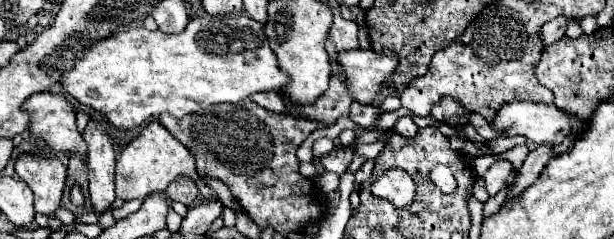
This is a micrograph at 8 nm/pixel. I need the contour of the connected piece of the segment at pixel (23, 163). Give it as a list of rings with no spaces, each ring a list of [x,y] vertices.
[[[22,154],[16,160],[16,176],[22,178],[34,192],[36,212],[52,218],[60,208],[66,184],[66,166],[60,160]]]

